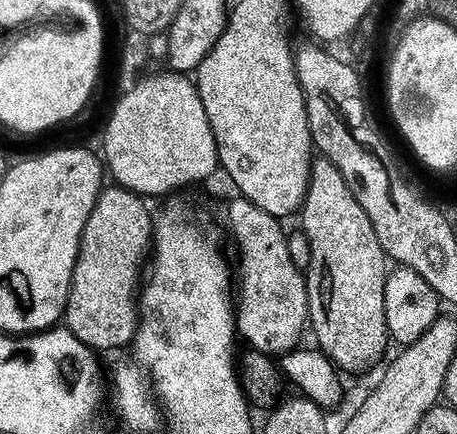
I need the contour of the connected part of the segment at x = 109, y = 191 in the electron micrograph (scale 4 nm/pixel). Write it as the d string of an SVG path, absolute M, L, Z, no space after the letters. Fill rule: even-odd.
M103 186L82 230L64 325L84 346L98 353L114 351L125 343L127 346L138 327L138 266L142 263L142 254L151 250L154 233L152 211L146 208L146 203L143 196L126 187Z

